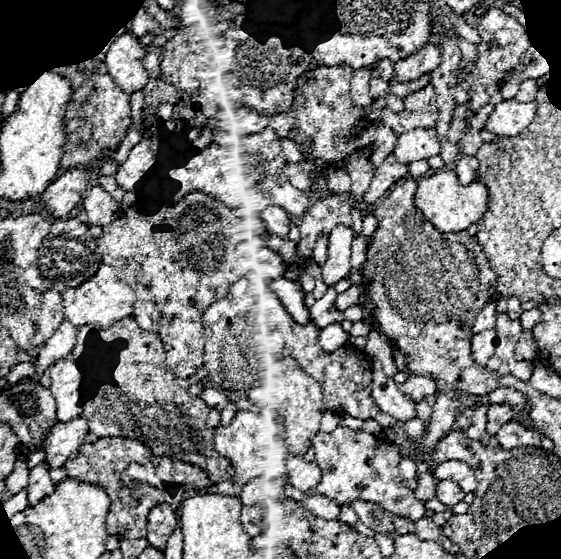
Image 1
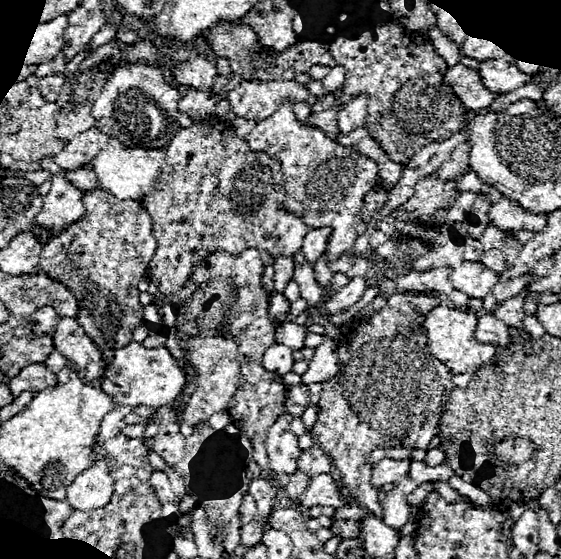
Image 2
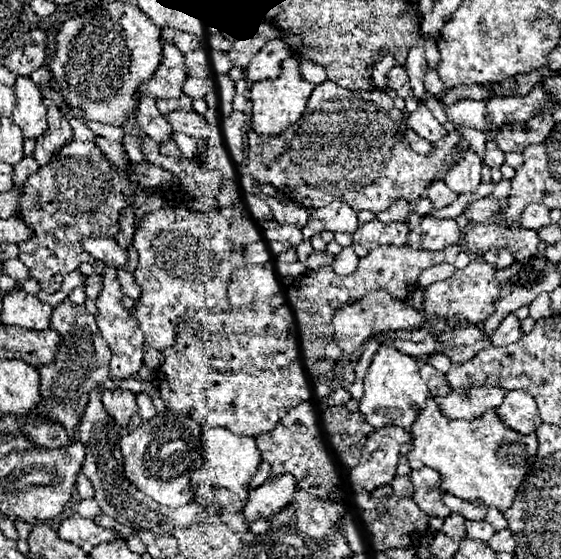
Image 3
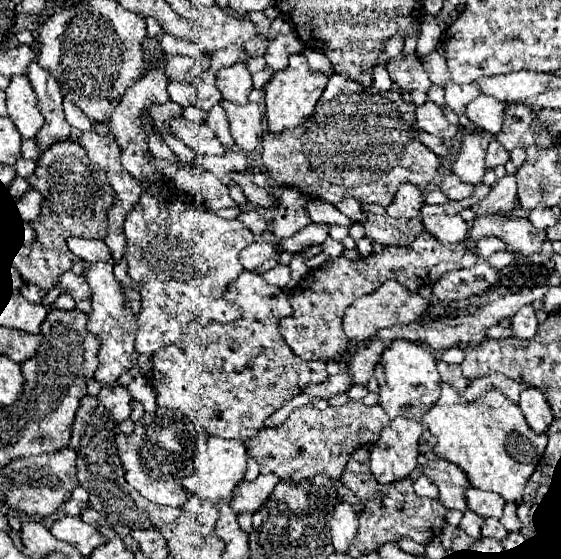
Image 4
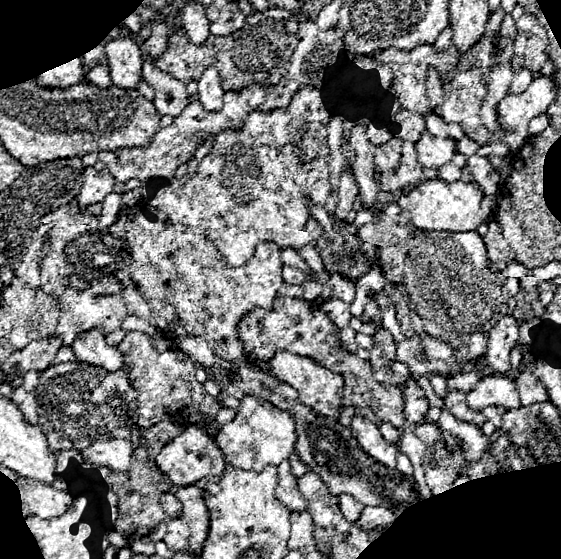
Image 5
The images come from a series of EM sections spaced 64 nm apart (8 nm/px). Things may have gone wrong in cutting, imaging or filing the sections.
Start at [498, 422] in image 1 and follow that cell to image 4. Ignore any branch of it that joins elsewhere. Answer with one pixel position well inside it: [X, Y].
[496, 155]

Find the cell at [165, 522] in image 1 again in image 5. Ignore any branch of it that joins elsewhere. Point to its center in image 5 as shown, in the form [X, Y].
[188, 534]

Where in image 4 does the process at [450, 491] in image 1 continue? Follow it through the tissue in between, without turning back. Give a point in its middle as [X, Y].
[557, 233]

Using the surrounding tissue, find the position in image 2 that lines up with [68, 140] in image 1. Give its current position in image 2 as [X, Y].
[221, 29]

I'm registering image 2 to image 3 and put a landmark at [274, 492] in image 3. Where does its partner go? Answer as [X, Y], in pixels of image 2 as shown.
[77, 202]

